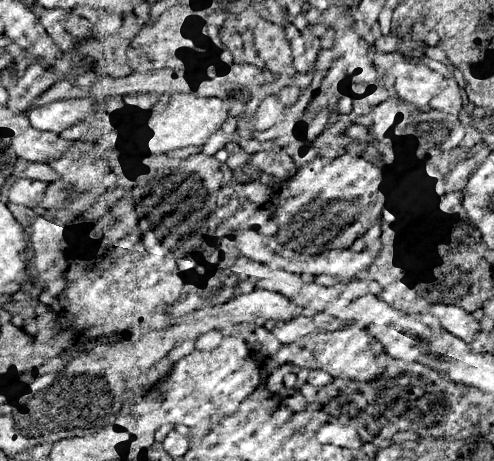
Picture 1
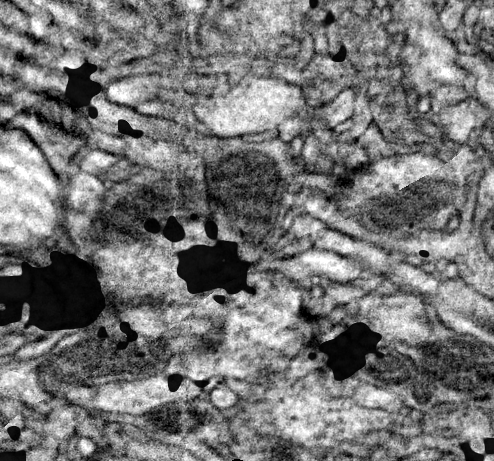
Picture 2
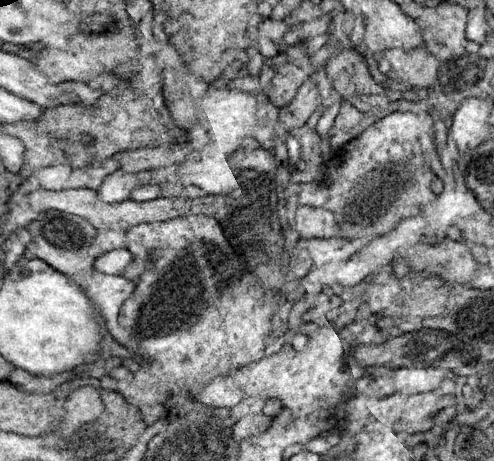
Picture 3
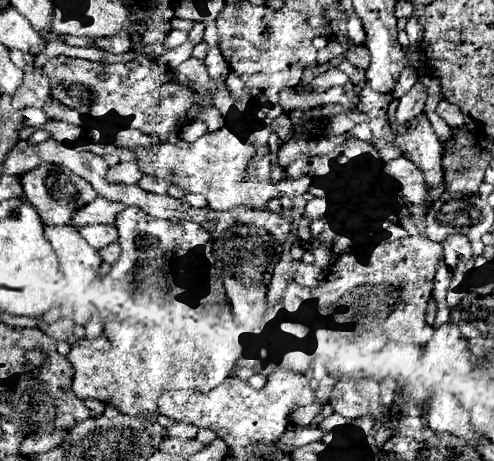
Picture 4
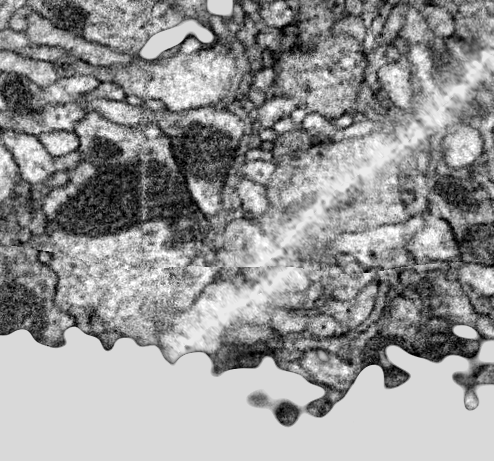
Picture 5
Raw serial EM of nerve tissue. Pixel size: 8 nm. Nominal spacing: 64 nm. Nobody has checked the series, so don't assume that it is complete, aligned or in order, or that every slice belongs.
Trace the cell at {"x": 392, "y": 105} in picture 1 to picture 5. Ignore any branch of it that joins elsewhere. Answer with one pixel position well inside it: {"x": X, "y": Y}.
{"x": 395, "y": 79}

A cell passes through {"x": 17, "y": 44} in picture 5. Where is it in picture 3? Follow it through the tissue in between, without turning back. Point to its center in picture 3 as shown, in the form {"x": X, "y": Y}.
{"x": 53, "y": 178}

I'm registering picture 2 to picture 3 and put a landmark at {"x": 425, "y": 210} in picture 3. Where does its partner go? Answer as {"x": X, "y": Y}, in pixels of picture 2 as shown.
{"x": 434, "y": 239}

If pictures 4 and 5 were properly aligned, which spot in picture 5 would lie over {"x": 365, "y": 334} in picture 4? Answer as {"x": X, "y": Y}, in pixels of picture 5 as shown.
{"x": 343, "y": 213}

